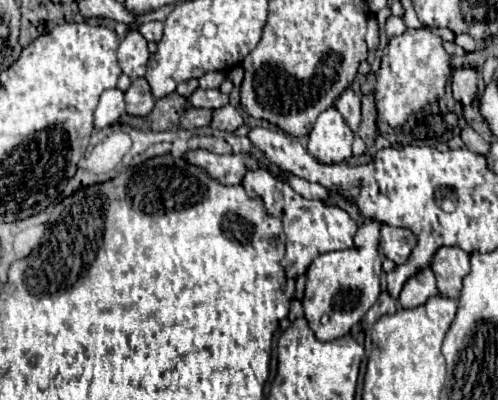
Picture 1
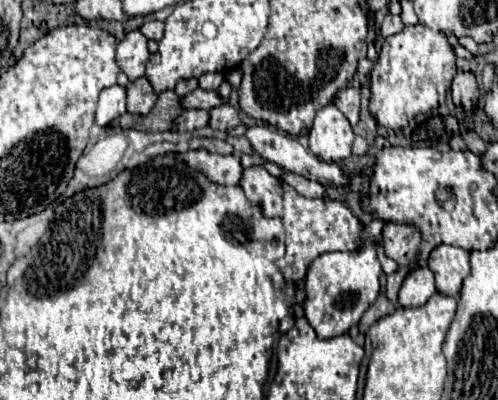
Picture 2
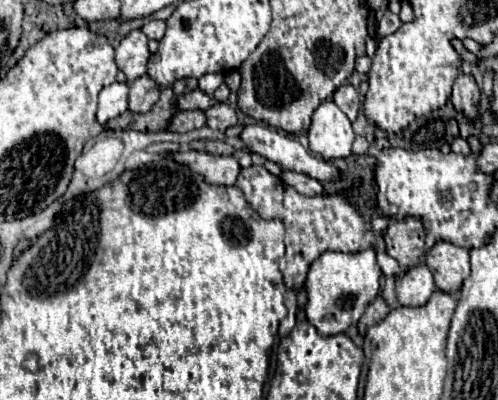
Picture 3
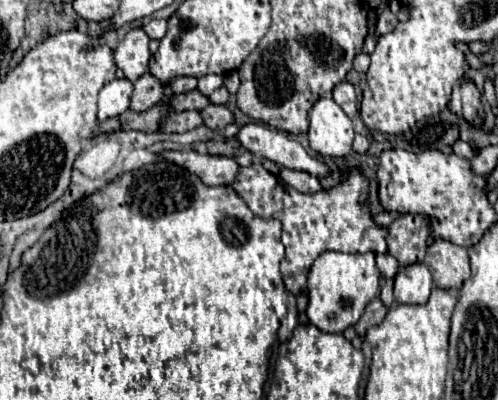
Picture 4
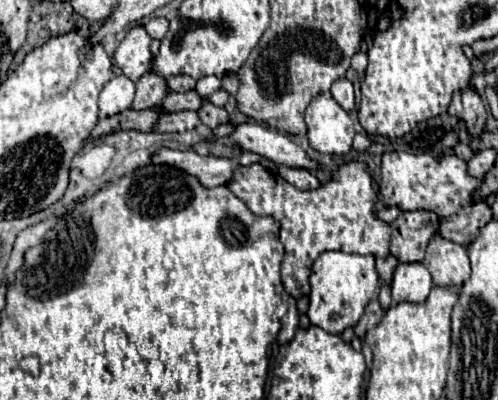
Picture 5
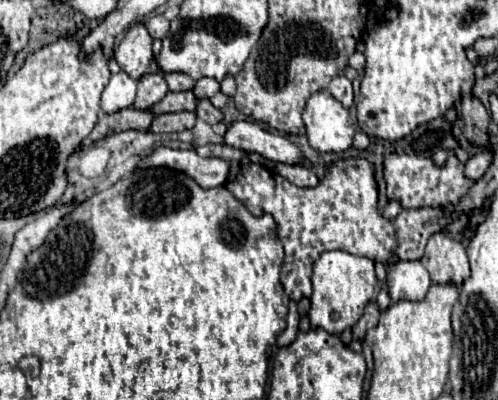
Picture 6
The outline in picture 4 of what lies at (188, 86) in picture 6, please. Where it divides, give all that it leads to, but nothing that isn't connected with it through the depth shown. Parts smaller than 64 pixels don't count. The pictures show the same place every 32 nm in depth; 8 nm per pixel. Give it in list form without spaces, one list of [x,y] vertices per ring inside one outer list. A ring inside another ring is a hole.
[[[180,76],[180,78],[174,78],[170,80],[168,84],[172,88],[174,94],[182,94],[182,92],[190,92],[196,88],[196,78],[190,78],[190,76]]]

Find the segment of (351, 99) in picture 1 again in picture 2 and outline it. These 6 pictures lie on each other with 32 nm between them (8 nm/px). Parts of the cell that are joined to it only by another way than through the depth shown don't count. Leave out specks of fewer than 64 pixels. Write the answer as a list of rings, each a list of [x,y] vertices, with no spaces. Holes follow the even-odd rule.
[[[352,86],[342,88],[342,90],[336,94],[334,104],[336,104],[338,110],[350,120],[352,126],[358,122],[358,114],[360,114],[360,94],[358,94],[358,90],[354,90]]]

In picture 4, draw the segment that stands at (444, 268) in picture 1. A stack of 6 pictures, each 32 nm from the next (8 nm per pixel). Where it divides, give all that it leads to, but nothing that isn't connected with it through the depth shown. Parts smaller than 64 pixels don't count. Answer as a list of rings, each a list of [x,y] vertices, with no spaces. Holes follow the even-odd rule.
[[[436,238],[426,250],[424,264],[432,272],[434,286],[444,290],[460,290],[464,280],[470,276],[470,260],[466,248],[448,240]]]

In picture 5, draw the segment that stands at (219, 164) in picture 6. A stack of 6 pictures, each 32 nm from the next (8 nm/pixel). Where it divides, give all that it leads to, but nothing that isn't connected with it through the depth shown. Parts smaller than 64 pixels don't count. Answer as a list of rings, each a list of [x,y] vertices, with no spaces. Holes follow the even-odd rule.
[[[160,148],[152,154],[152,164],[168,164],[180,168],[200,180],[204,188],[214,188],[228,184],[232,178],[234,162],[216,156],[198,156],[194,150],[170,150]]]

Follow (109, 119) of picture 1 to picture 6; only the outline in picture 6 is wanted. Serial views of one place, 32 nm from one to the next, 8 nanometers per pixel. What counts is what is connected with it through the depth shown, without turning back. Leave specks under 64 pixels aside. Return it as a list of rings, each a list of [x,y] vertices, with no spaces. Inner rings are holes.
[[[118,72],[110,76],[108,86],[102,92],[102,100],[100,106],[106,114],[110,112],[118,112],[122,108],[130,108],[134,98],[136,98],[136,80],[132,80],[126,72]]]

